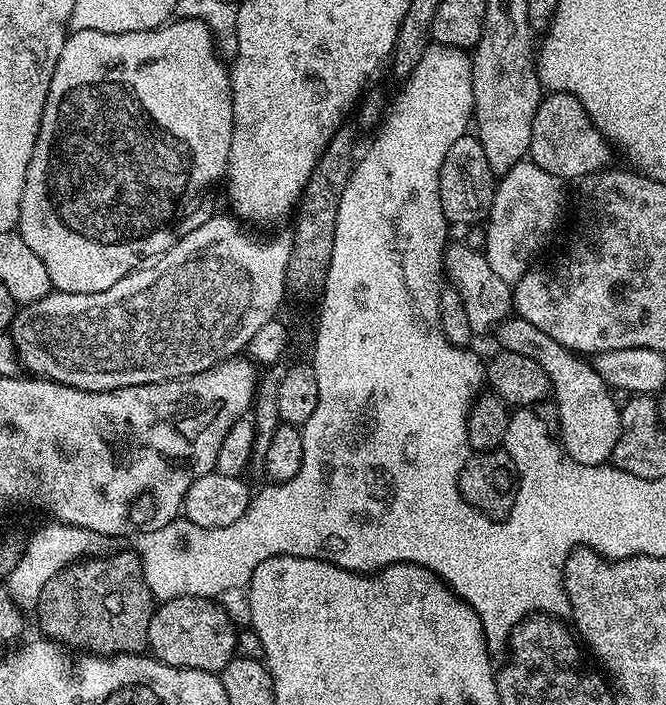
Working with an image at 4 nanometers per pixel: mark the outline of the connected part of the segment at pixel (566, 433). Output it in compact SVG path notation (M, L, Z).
M517 316L504 320L495 329L495 336L503 351L531 358L546 372L553 399L556 398L558 406L562 434L560 444L566 456L578 465L605 465L611 459L621 434L621 407L610 396L611 389L596 368L581 355L572 353L550 335L543 333L538 326Z

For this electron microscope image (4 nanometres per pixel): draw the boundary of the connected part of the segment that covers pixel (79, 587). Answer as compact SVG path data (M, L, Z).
M135 551L116 552L113 556L109 554L97 554L91 558L77 560L74 564L67 564L62 570L58 570L54 574L54 578L50 578L50 582L46 582L46 586L42 586L42 594L34 602L36 608L36 616L40 619L40 628L45 637L49 640L55 640L57 644L65 649L81 648L79 651L84 654L93 656L123 656L125 654L140 654L148 648L148 631L150 630L150 618L154 611L154 597L152 591L148 589L148 583L144 581L144 571L140 565L140 558Z

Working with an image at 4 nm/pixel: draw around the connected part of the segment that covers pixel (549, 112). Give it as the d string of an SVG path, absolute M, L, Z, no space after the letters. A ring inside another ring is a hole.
M564 96L541 99L538 114L534 114L534 126L530 130L527 159L542 166L546 174L554 174L565 182L583 181L613 163L612 151L613 145L594 126L578 98Z

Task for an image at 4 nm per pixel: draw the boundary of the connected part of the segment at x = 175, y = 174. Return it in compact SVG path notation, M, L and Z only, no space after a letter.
M173 19L148 32L102 33L99 30L73 31L58 54L58 66L54 66L54 78L50 78L50 94L46 94L46 106L42 110L42 122L38 138L34 142L34 154L26 170L26 186L22 190L22 206L18 231L20 236L42 258L50 273L50 282L57 292L70 294L98 294L110 290L118 278L130 274L145 262L151 262L166 250L170 250L190 230L198 230L202 222L213 215L211 184L221 183L228 167L230 138L232 137L232 78L227 63L218 55L215 40L201 20Z

